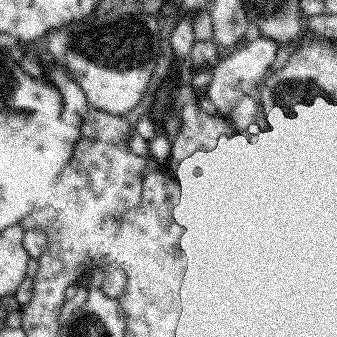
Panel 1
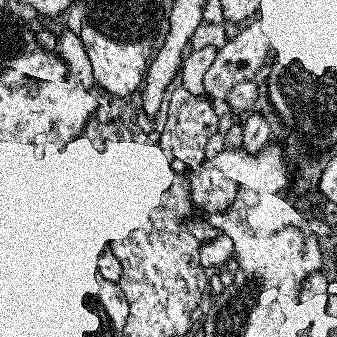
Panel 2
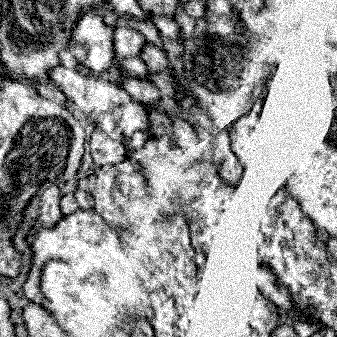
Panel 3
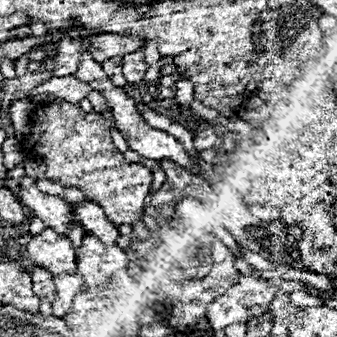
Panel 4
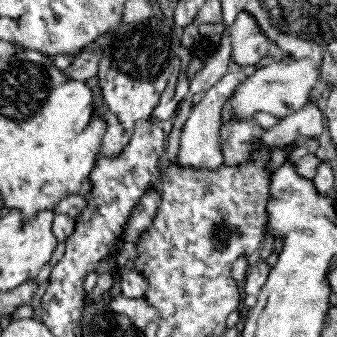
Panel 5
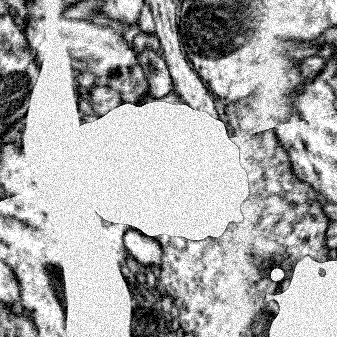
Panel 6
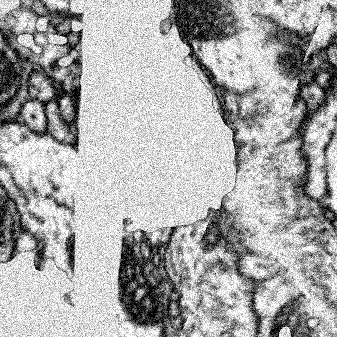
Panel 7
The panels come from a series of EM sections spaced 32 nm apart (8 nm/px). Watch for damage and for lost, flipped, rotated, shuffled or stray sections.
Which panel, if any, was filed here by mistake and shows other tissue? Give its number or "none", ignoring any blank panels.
4

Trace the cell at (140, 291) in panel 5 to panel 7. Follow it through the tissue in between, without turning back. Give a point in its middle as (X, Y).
(256, 269)

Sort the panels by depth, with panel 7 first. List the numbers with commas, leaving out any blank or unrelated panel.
7, 6, 2, 1, 3, 5

